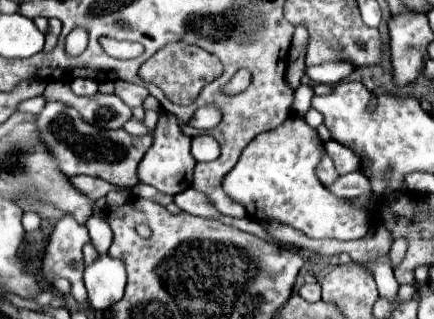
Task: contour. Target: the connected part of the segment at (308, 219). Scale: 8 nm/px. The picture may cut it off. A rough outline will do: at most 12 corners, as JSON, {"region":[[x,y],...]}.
{"region":[[303,118],[261,132],[223,190],[255,220],[357,240],[367,212],[315,176]]}

